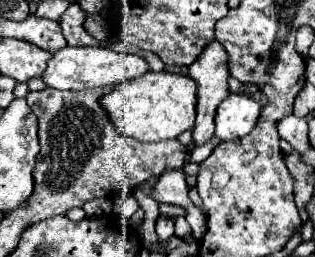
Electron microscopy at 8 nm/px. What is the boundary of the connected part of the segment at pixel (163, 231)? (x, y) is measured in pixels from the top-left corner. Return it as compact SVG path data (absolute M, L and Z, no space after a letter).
M159 216L157 218L157 236L159 236L159 240L171 238L173 236L173 226L175 226L173 216Z

